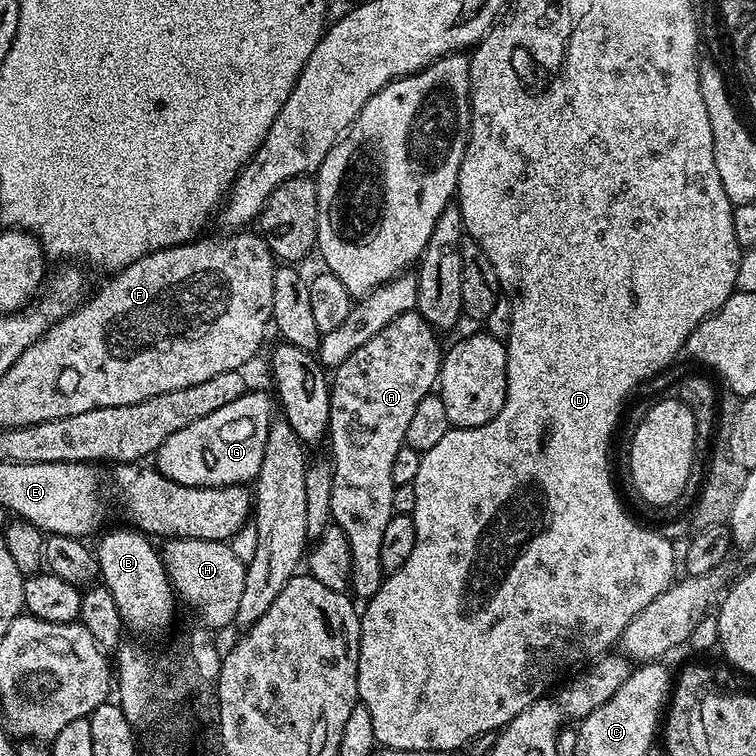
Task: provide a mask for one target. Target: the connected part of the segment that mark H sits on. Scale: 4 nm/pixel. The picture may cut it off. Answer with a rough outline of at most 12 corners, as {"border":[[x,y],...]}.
{"border":[[231,543],[162,544],[168,581],[203,627],[235,625],[246,566]]}

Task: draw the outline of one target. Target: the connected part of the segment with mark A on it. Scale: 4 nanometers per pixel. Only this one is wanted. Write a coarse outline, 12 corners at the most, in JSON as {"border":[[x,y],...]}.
{"border":[[416,310],[331,373],[332,523],[378,594],[390,466],[442,347]]}

